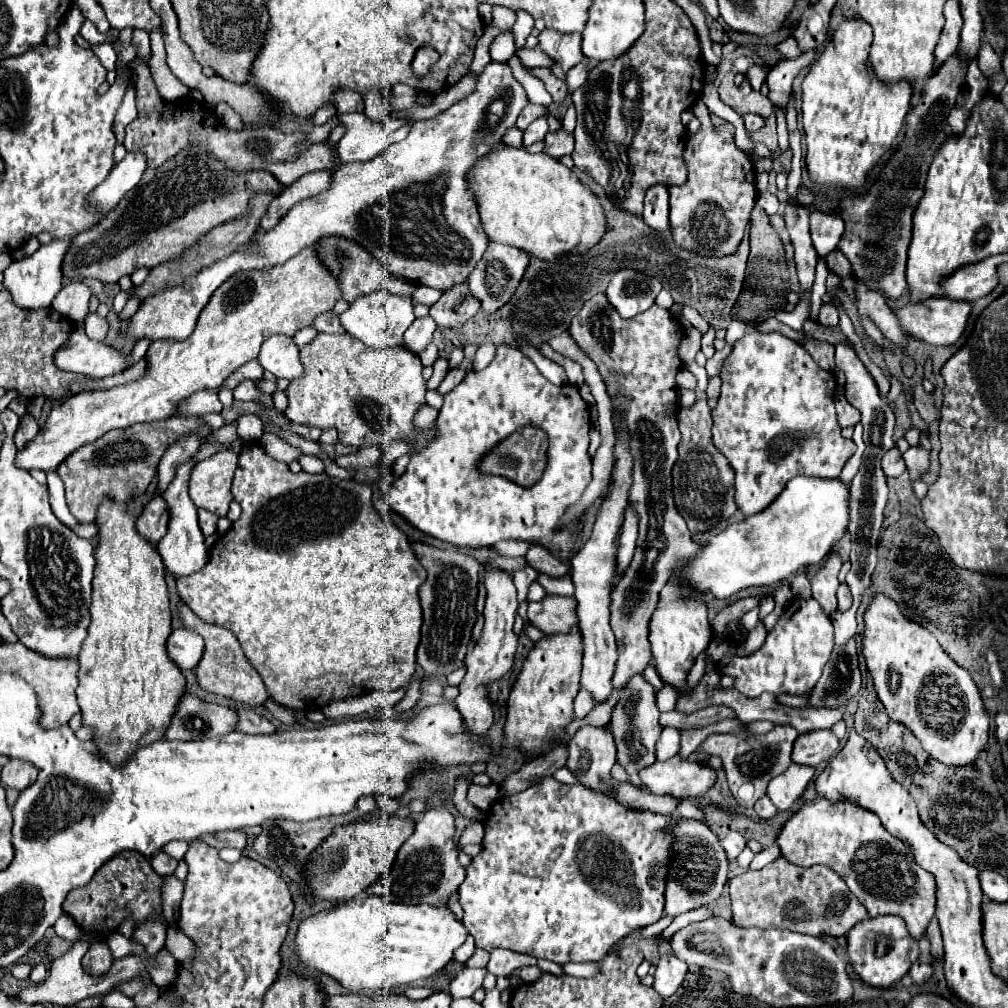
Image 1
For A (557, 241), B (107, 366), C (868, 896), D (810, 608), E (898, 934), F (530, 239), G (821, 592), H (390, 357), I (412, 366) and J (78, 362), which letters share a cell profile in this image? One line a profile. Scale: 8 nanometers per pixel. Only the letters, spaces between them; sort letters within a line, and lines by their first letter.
A F
B J
C
D
E
G
H I

